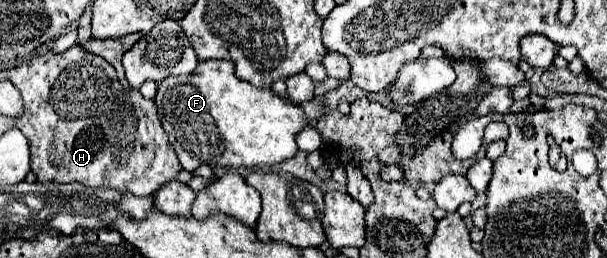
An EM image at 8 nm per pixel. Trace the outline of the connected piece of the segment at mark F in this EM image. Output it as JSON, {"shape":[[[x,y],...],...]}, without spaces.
{"shape":[[[207,59],[197,69],[183,77],[167,77],[159,83],[155,105],[159,119],[169,135],[179,163],[185,171],[195,171],[199,165],[221,165],[221,167],[269,167],[287,161],[299,153],[295,143],[297,133],[307,125],[305,111],[291,103],[287,97],[275,95],[271,89],[259,89],[243,79],[235,77],[235,63],[223,59]]]}

